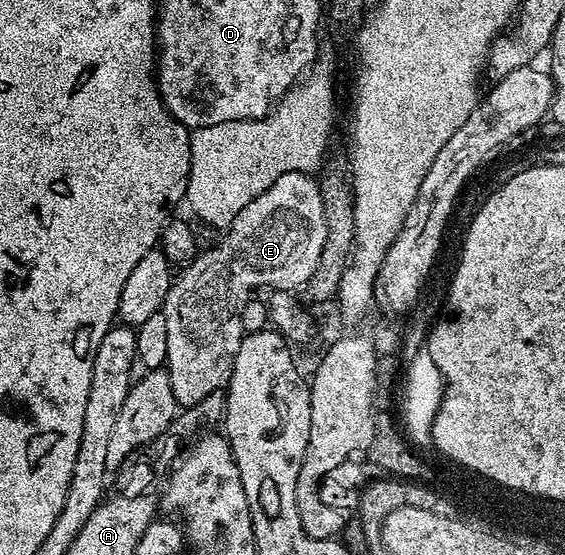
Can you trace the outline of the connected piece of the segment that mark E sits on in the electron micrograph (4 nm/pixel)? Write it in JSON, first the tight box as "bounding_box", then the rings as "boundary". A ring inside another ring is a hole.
{"bounding_box":[161,172,326,406],"boundary":[[[305,172],[280,174],[280,178],[276,178],[276,182],[272,182],[272,186],[268,186],[268,190],[264,190],[256,198],[252,198],[252,202],[248,202],[248,206],[244,206],[240,211],[233,213],[229,228],[225,229],[219,236],[222,237],[215,242],[214,248],[203,247],[198,255],[179,271],[182,273],[179,276],[177,273],[171,279],[170,289],[166,295],[166,300],[162,304],[161,311],[164,314],[164,322],[168,322],[168,354],[166,355],[164,370],[172,382],[172,394],[178,400],[179,405],[182,406],[193,406],[200,403],[204,398],[214,396],[217,393],[217,388],[219,387],[219,391],[227,383],[230,366],[234,363],[234,355],[238,348],[234,344],[234,324],[218,324],[218,304],[226,304],[226,300],[230,300],[230,296],[226,296],[226,288],[230,288],[230,292],[234,292],[234,284],[238,284],[238,288],[246,288],[253,293],[258,285],[271,284],[274,288],[298,290],[306,285],[308,278],[312,278],[312,273],[320,262],[320,253],[324,250],[324,238],[326,237],[324,202],[320,198],[320,186],[317,179]]]}

